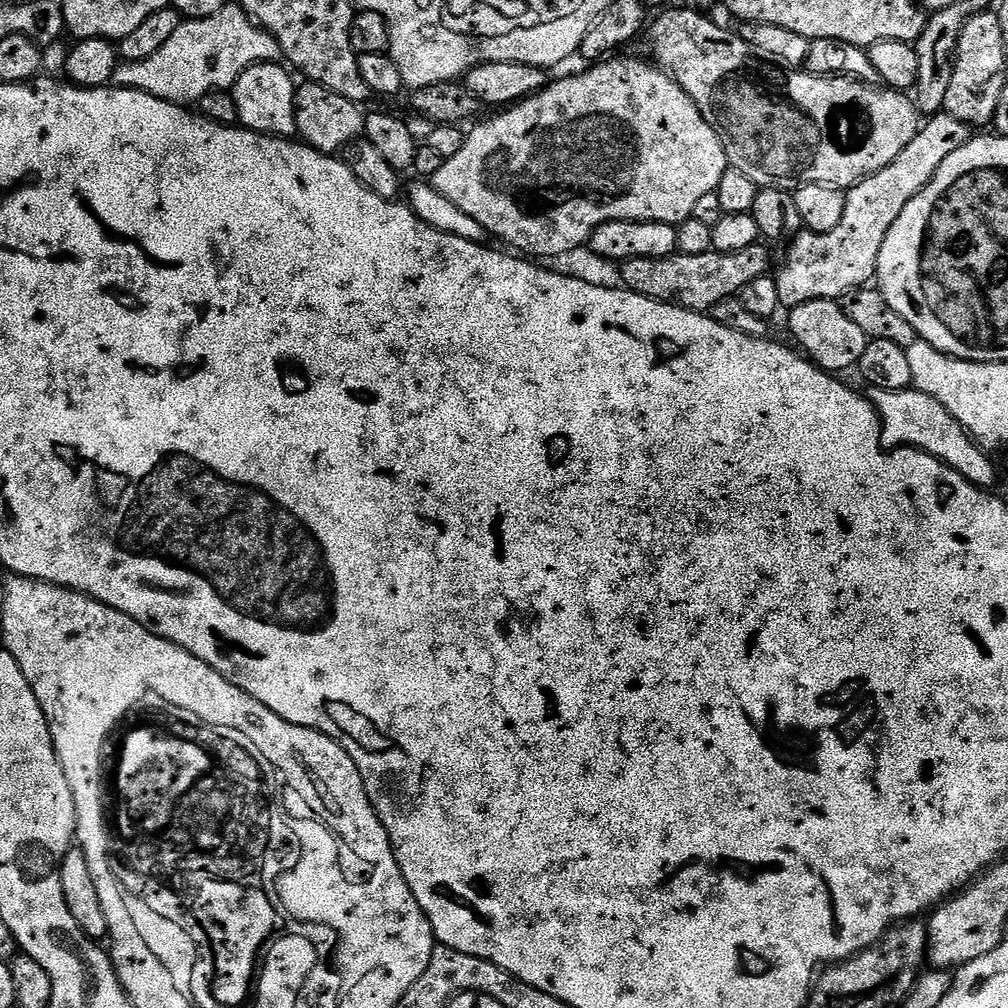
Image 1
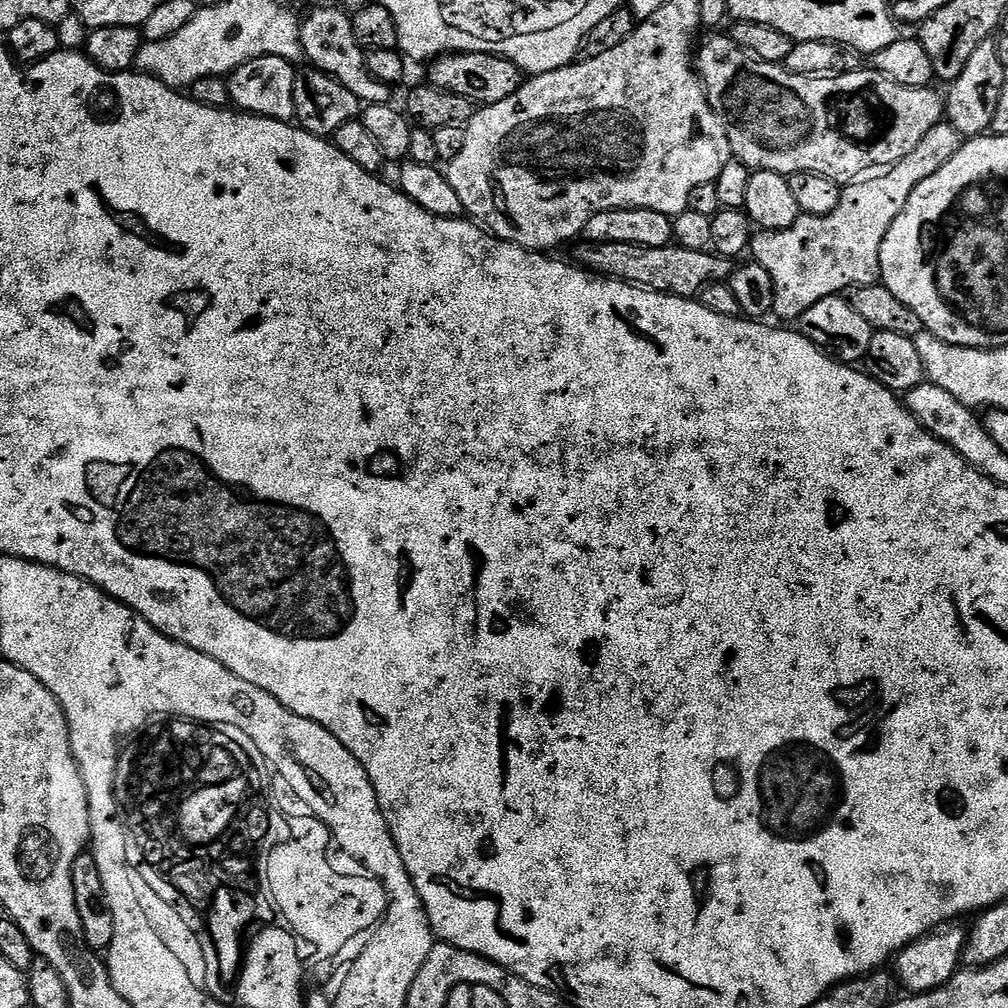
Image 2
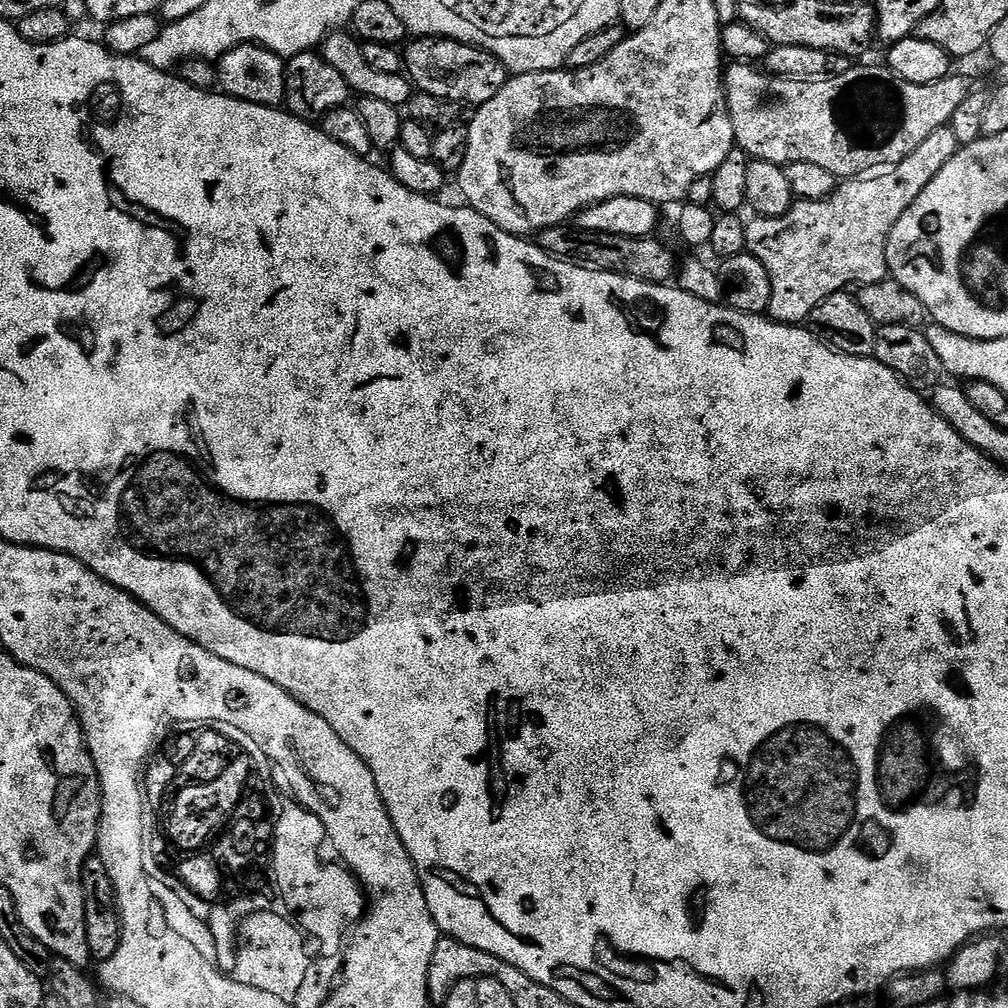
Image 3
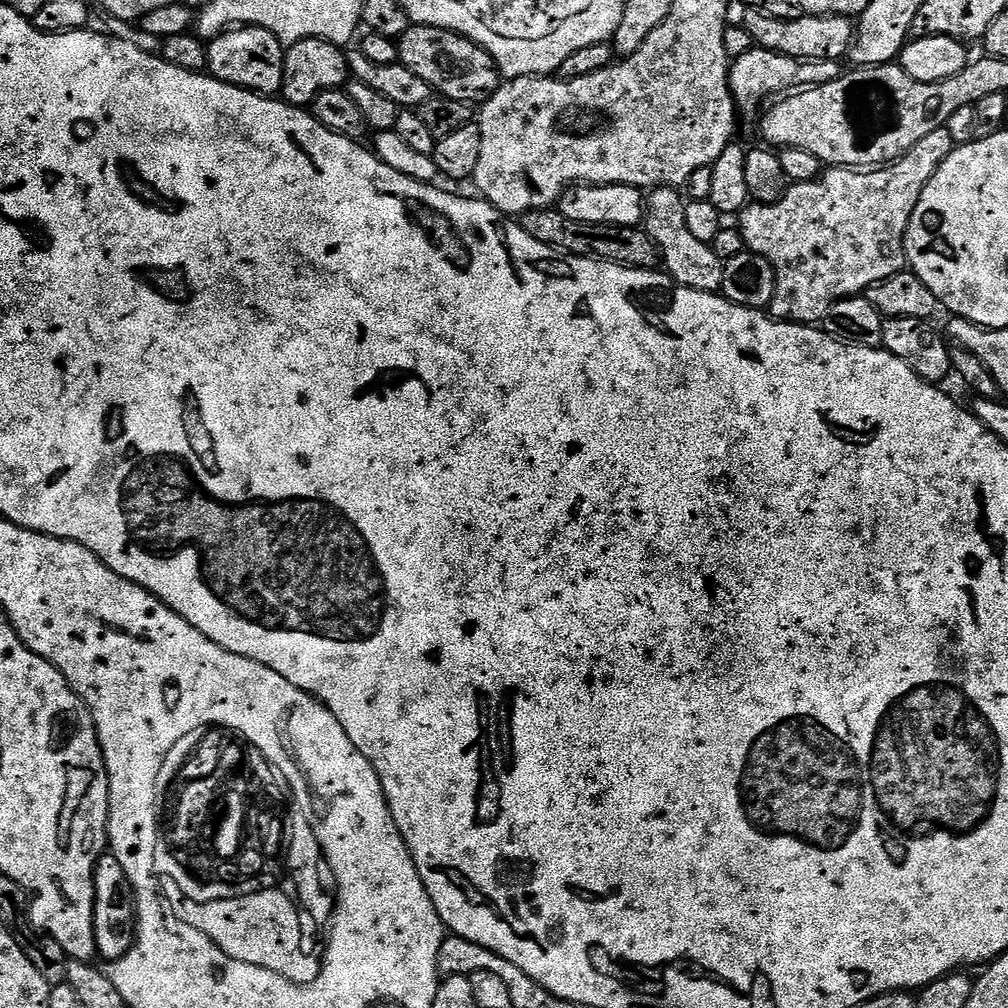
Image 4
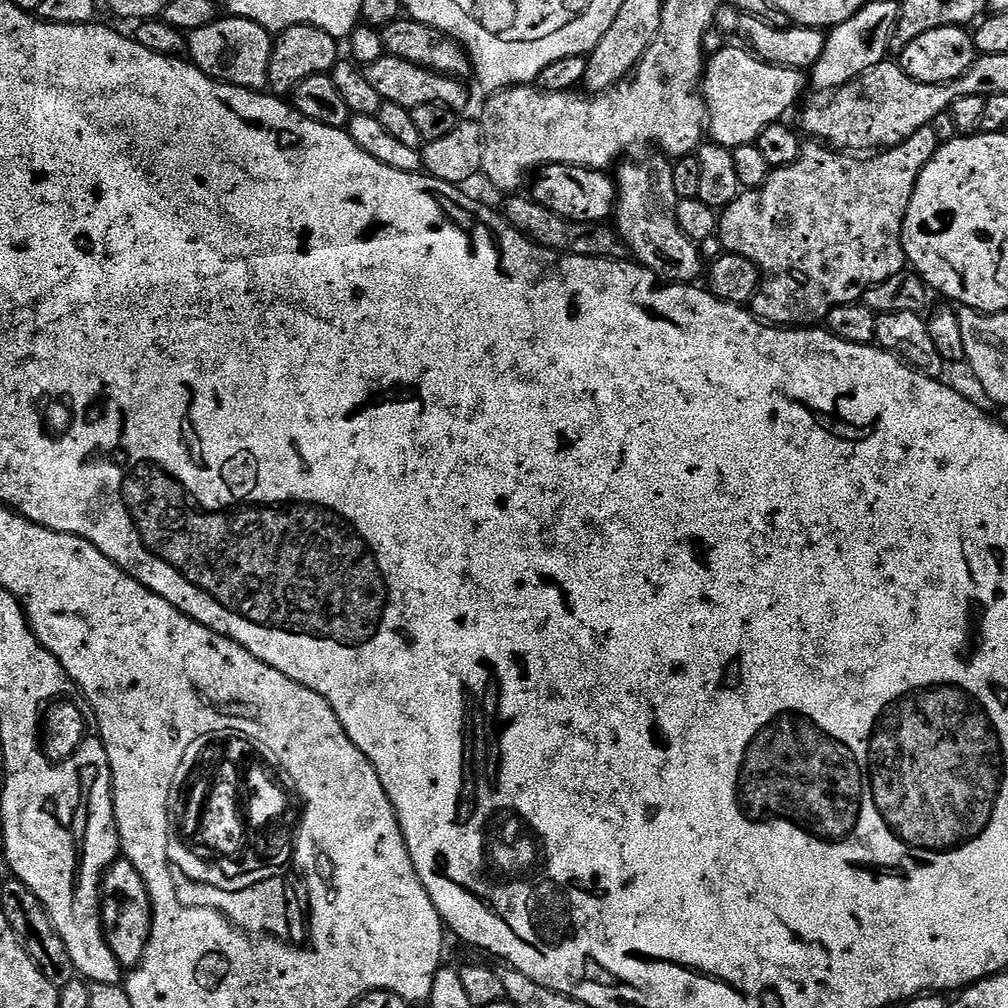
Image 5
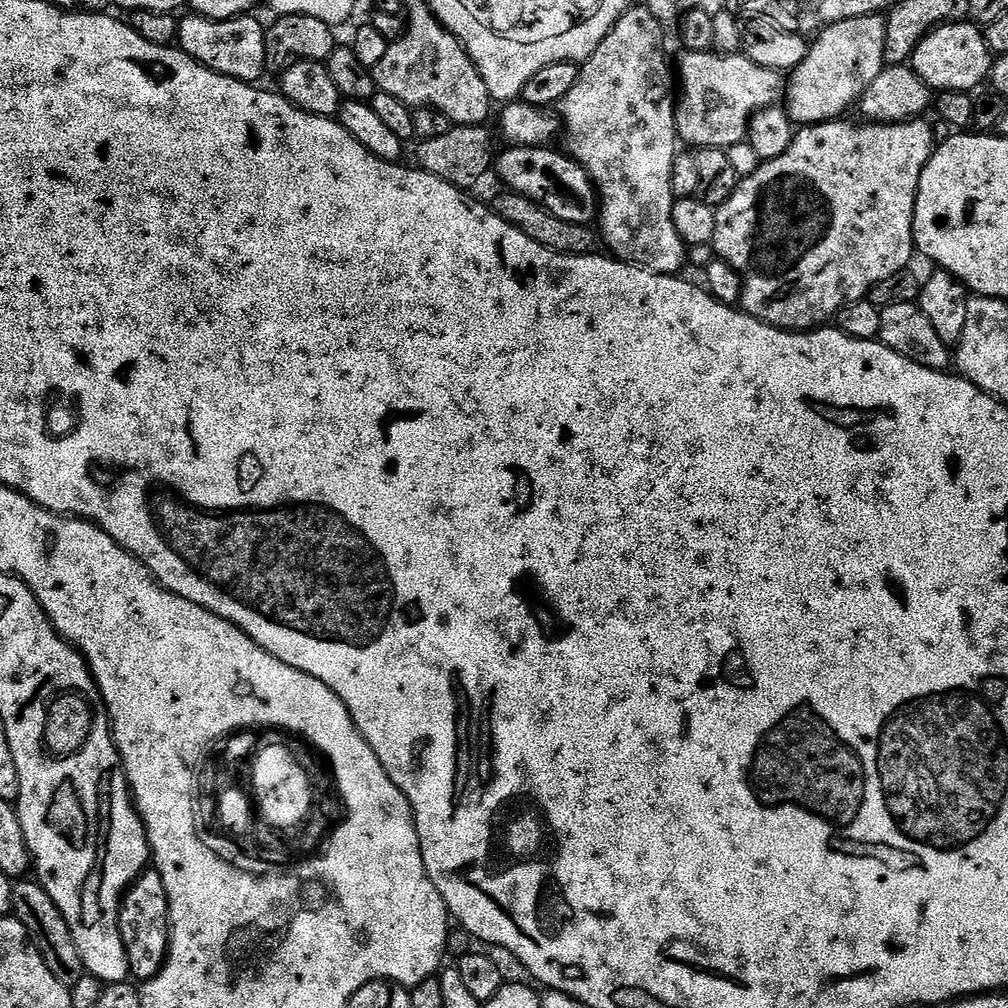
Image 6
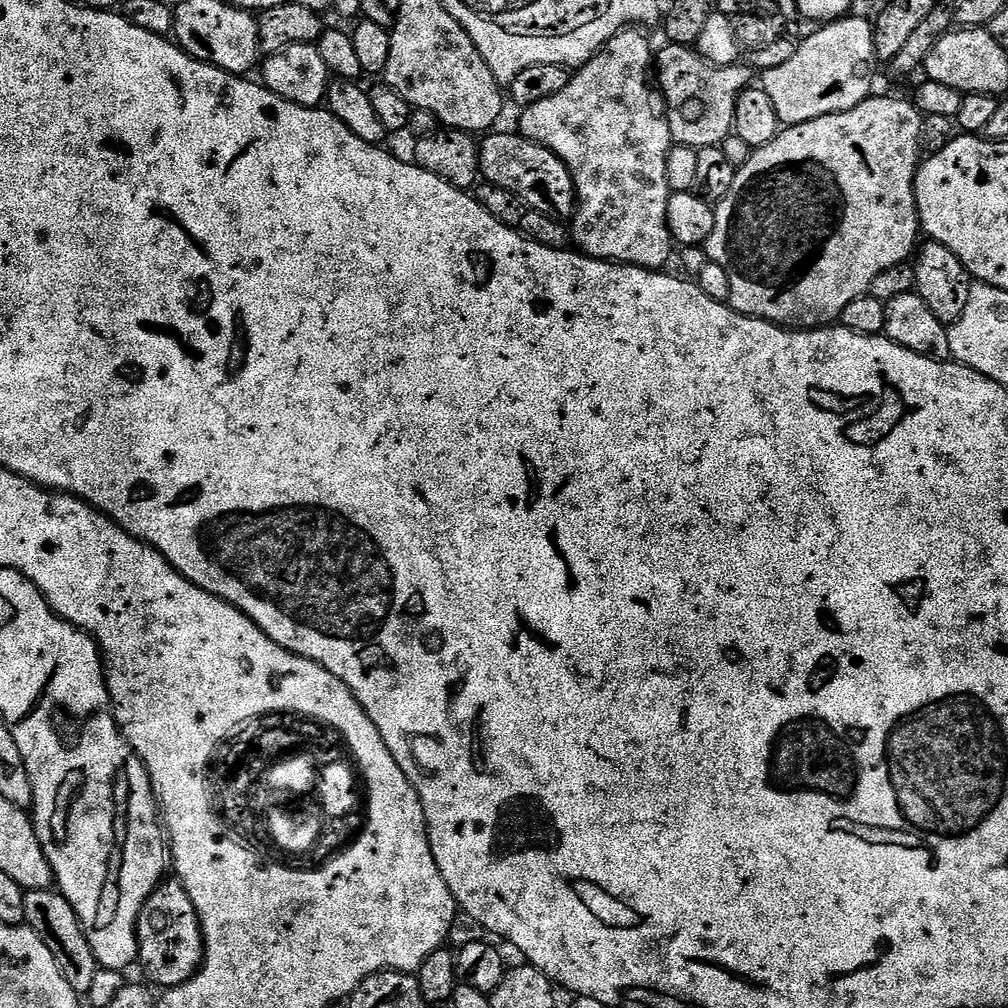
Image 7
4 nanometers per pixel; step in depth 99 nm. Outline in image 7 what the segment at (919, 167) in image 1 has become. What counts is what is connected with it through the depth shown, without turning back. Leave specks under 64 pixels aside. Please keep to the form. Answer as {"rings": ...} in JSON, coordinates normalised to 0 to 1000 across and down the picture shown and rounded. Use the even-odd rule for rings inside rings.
{"rings":[[[866,93],[843,109],[775,126],[773,133],[764,141],[760,141],[760,145],[749,148],[740,165],[731,167],[724,192],[720,192],[720,196],[716,196],[714,201],[709,203],[708,232],[704,232],[702,239],[696,243],[703,259],[716,264],[716,268],[720,268],[720,273],[724,275],[722,302],[738,313],[763,317],[765,321],[773,321],[783,327],[805,327],[832,318],[835,308],[839,308],[839,304],[843,304],[847,296],[862,293],[867,276],[871,276],[875,268],[883,268],[883,264],[898,261],[910,249],[915,227],[913,213],[909,207],[909,168],[915,162],[913,151],[915,152],[916,133],[917,116],[904,98],[892,99],[889,95]]]}

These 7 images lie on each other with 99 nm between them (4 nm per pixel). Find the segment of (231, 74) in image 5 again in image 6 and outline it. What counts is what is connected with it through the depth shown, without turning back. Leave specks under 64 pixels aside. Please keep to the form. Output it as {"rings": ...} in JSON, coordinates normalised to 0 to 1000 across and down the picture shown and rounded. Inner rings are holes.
{"rings":[[[187,14],[187,17],[182,17],[179,20],[179,34],[177,37],[177,47],[179,51],[184,52],[188,58],[192,58],[201,65],[212,69],[221,75],[227,75],[233,79],[240,79],[243,81],[254,81],[258,74],[263,74],[264,68],[262,63],[264,62],[264,48],[262,42],[261,23],[257,24],[254,21],[253,15],[247,14],[245,16],[237,16],[231,20],[205,20],[193,14]]]}

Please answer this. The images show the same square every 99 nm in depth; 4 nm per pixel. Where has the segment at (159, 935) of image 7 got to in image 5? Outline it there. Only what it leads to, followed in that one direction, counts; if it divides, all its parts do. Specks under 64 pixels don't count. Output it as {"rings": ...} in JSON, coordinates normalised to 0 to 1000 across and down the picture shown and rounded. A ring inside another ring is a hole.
{"rings":[[[117,851],[108,859],[99,874],[99,910],[103,916],[103,934],[109,938],[113,950],[117,950],[120,961],[130,962],[137,959],[147,938],[147,928],[151,926],[151,892],[147,886],[147,876],[141,871],[128,853]]]}

